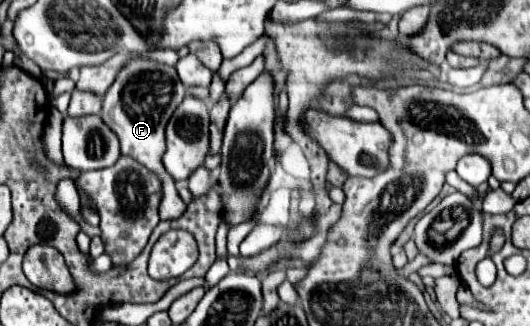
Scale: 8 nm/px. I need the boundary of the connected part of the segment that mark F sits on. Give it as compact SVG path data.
M132 57L116 75L114 83L106 91L102 99L102 121L118 135L122 155L128 155L142 165L146 165L150 171L158 173L162 177L162 205L160 205L160 219L178 219L186 211L186 203L180 199L172 177L162 169L162 149L166 149L164 143L164 127L168 119L172 117L174 109L184 99L184 85L178 79L178 73L174 67L158 63L154 59L146 57Z

